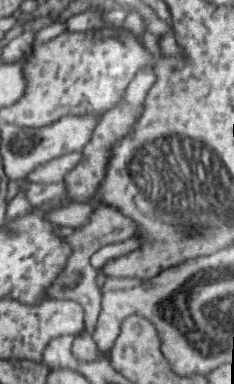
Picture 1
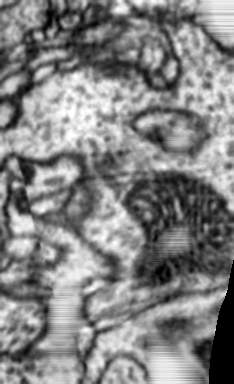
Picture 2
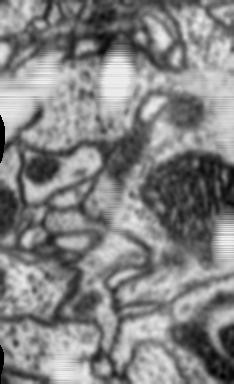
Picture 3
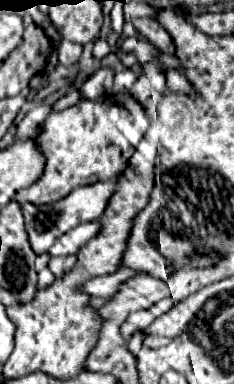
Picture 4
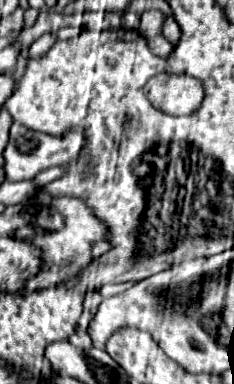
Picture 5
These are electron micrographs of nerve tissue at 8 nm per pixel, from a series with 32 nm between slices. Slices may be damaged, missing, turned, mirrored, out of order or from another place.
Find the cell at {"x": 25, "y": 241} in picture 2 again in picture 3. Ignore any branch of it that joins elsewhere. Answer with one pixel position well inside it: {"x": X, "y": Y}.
{"x": 37, "y": 215}

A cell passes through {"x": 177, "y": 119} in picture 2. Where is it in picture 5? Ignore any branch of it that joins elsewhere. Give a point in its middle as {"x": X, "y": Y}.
{"x": 180, "y": 94}

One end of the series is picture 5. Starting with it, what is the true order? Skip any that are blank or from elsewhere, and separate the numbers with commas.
5, 2, 3, 1, 4

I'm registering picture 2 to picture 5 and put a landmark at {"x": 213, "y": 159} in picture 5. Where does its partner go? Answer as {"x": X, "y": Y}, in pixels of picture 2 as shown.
{"x": 213, "y": 199}

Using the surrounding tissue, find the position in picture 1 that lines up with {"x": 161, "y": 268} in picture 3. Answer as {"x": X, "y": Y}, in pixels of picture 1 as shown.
{"x": 140, "y": 244}

